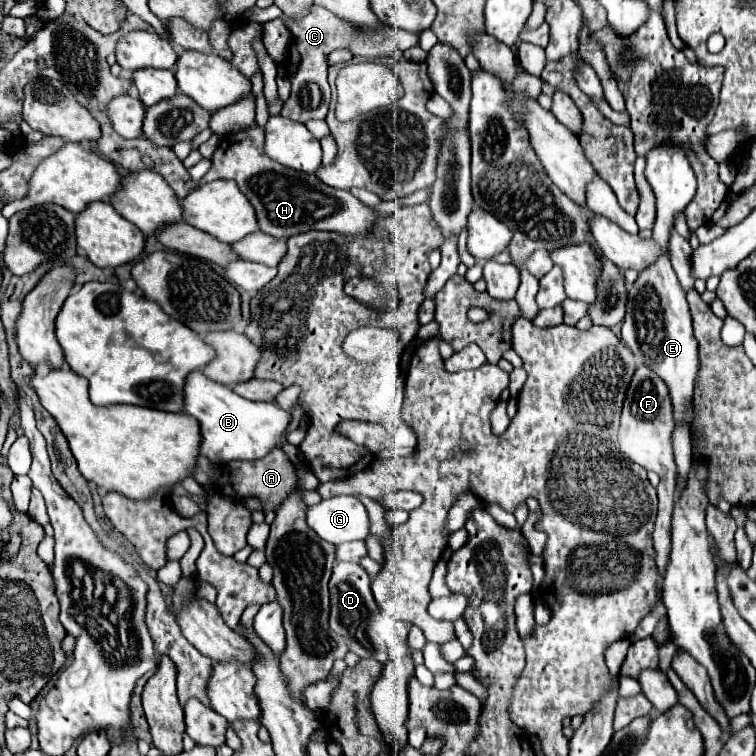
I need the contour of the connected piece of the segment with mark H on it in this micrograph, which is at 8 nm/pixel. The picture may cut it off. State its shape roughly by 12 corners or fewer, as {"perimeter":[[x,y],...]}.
{"perimeter":[[256,124],[220,138],[200,182],[234,180],[274,238],[364,234],[348,190],[270,160]]}

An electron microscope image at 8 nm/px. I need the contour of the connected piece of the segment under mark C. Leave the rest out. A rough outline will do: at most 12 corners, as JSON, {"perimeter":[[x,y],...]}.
{"perimeter":[[312,4],[292,34],[282,116],[326,118],[328,54],[388,58],[418,34],[354,26]]}

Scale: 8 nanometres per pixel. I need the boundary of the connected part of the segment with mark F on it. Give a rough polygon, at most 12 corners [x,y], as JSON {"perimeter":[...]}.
{"perimeter":[[638,366],[618,446],[660,476],[654,526],[658,596],[676,502],[674,412],[666,382]]}

